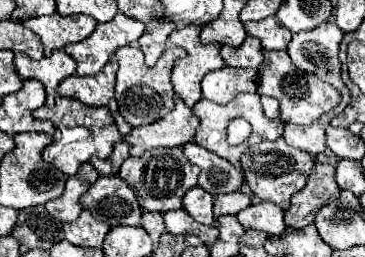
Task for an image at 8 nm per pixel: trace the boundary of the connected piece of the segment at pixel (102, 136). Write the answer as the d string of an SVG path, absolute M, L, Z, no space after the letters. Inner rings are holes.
M57 97L53 107L41 107L33 115L35 115L35 119L53 121L53 125L55 125L53 143L49 147L45 147L43 159L47 163L51 163L53 167L57 167L59 171L63 171L65 175L75 175L77 169L85 161L89 161L93 155L97 155L99 159L107 159L109 153L113 151L113 145L125 137L119 133L109 109L105 109L105 107L93 109L93 107L81 105L79 101L73 101L73 99Z

